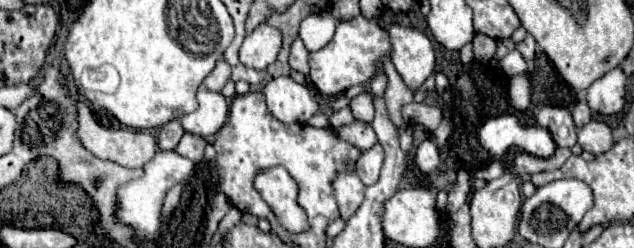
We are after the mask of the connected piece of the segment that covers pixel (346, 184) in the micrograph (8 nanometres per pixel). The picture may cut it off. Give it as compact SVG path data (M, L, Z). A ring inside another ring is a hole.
M354 168L340 170L336 174L332 186L334 186L334 194L336 194L338 208L342 212L342 218L352 218L352 214L360 208L360 204L364 200L364 190L366 190L366 186L360 182L356 170Z

